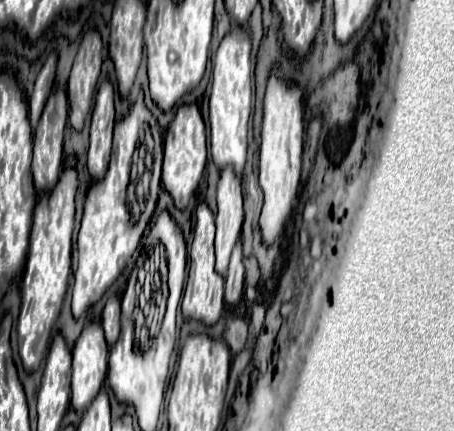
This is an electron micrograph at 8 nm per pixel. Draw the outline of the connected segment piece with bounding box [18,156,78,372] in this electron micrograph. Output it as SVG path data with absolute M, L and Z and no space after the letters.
M72 156L50 192L42 192L32 220L30 248L22 275L22 308L18 318L18 354L28 372L36 370L46 356L50 344L50 330L60 314L62 300L70 278L70 250L75 219L76 158Z

